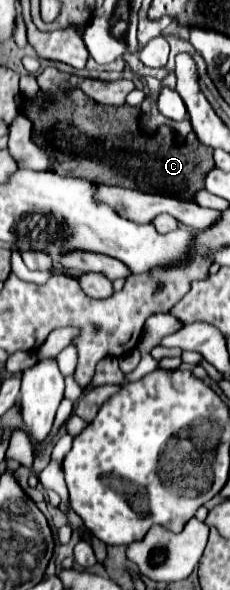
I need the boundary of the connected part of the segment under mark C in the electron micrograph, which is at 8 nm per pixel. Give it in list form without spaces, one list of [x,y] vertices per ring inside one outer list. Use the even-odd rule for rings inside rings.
[[[80,89],[60,93],[56,103],[46,109],[42,107],[42,93],[36,101],[18,97],[18,103],[22,113],[34,125],[32,141],[50,153],[54,159],[54,171],[58,175],[148,193],[174,193],[184,199],[198,189],[204,189],[208,169],[214,169],[212,149],[200,147],[194,133],[188,133],[182,139],[172,127],[160,127],[154,133],[144,131],[140,127],[140,107],[106,107],[84,95]],[[126,129],[136,133],[132,143],[126,143],[122,137]]]

